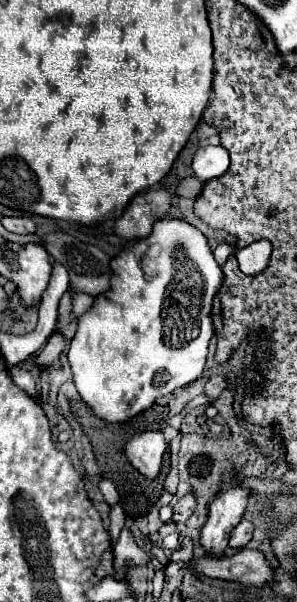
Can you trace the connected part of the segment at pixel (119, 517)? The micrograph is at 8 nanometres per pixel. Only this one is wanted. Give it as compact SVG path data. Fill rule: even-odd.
M115 505L113 509L111 509L111 515L109 515L109 529L107 529L107 533L109 533L109 537L111 537L111 547L115 547L115 543L117 543L117 539L119 539L119 533L121 533L121 529L125 527L125 513L123 513L123 509L119 507L119 505Z

